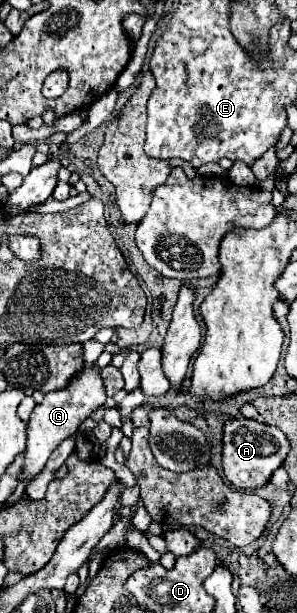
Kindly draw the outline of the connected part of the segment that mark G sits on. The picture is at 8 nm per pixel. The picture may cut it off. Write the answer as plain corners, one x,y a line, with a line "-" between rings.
85,367
75,379
71,379
71,385
63,391
53,391
47,393
45,399
33,409
29,423
27,423
27,453
25,453
25,461
21,467
21,473
17,475
19,481
31,481
35,479
35,475
45,467
49,455
59,447
61,441
73,437
79,429
79,425
99,407
105,405
105,387
103,381
99,377
97,367

